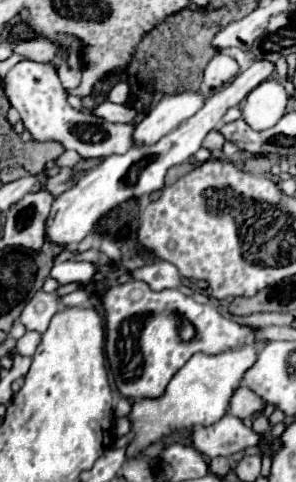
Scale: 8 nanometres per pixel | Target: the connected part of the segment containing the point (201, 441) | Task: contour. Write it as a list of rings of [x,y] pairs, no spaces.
[[[225,413],[211,427],[197,427],[193,433],[193,445],[199,453],[211,457],[227,457],[237,451],[255,447],[259,443],[259,435],[251,433],[249,427],[243,425],[241,419]]]

